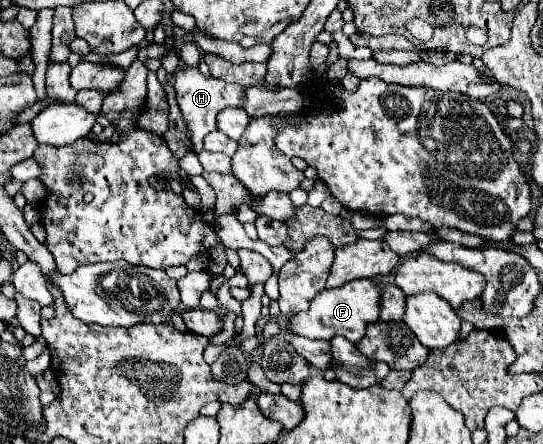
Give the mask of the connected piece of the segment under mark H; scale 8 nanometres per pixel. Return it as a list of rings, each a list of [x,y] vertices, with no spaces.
[[[180,66],[178,72],[174,74],[174,88],[176,88],[176,96],[178,96],[178,106],[184,114],[184,120],[188,124],[190,130],[190,138],[192,138],[192,150],[196,154],[202,152],[202,140],[208,132],[216,130],[216,114],[224,108],[240,108],[244,102],[244,88],[238,84],[228,84],[224,80],[216,80],[216,78],[204,78],[198,68],[188,68],[188,66]]]

